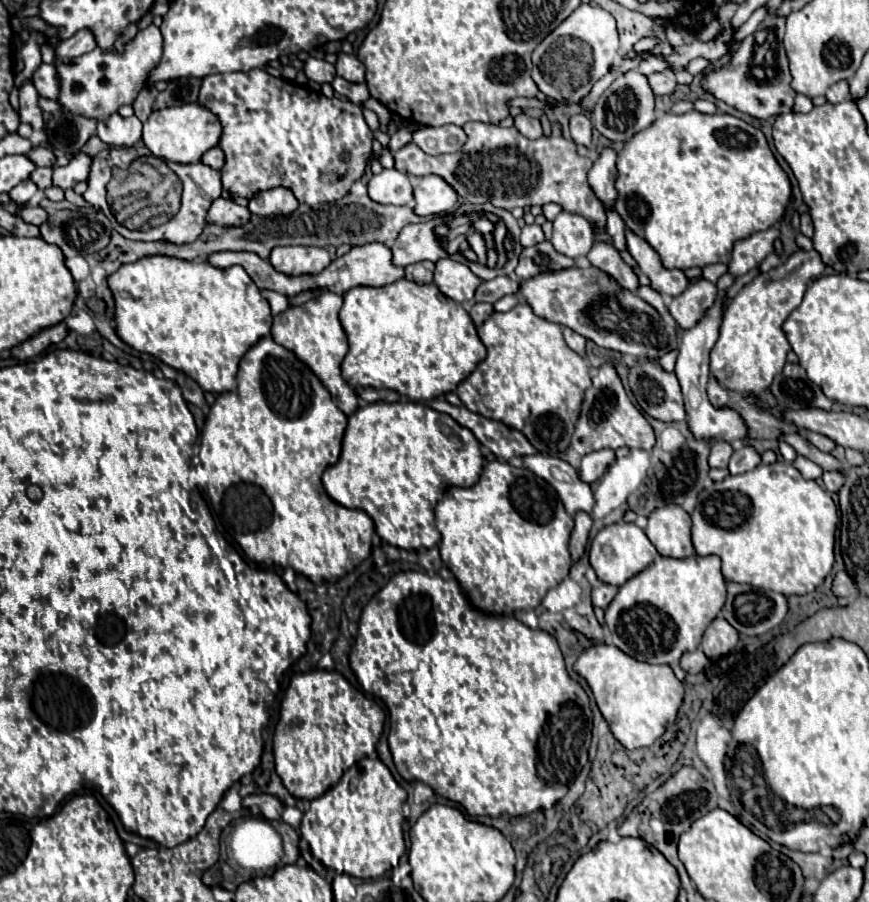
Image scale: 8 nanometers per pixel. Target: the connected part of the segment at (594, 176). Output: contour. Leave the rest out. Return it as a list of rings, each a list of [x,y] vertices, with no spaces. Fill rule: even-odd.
[[[603,148],[597,156],[597,160],[593,162],[593,168],[589,170],[589,186],[593,188],[593,192],[597,194],[597,198],[613,208],[615,204],[615,178],[617,178],[617,152],[613,148]]]

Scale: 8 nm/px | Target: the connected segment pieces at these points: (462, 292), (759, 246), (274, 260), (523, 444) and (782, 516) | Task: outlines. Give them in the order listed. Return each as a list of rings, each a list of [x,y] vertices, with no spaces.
[[[443,258],[435,264],[435,284],[437,288],[455,302],[469,302],[475,296],[475,290],[483,282],[475,276],[465,264]]]
[[[769,228],[763,232],[755,232],[749,238],[737,240],[731,252],[731,260],[729,260],[729,274],[743,276],[751,268],[759,266],[761,260],[773,250],[773,242],[777,236],[779,236],[779,230]]]
[[[277,246],[269,262],[283,274],[317,274],[329,266],[331,256],[325,248],[317,246]]]
[[[435,400],[431,402],[431,408],[449,414],[461,426],[469,428],[475,434],[475,438],[499,458],[511,460],[537,452],[535,446],[531,446],[531,442],[527,442],[527,438],[519,434],[519,430],[511,430],[509,426],[503,426],[503,422],[491,422],[481,414],[469,412],[465,406],[451,406],[445,400]]]
[[[785,462],[761,464],[755,470],[727,476],[715,482],[711,490],[701,494],[693,518],[693,546],[699,556],[717,554],[723,560],[723,576],[731,582],[751,584],[765,590],[775,590],[785,596],[813,592],[833,568],[833,546],[837,530],[837,506],[833,498],[815,482],[801,476],[801,472]]]

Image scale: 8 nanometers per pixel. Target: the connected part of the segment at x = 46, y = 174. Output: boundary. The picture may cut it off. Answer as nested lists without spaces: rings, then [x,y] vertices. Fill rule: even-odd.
[[[37,168],[33,174],[31,174],[31,180],[37,184],[39,190],[45,190],[49,188],[53,182],[51,182],[51,174],[53,174],[53,168]]]

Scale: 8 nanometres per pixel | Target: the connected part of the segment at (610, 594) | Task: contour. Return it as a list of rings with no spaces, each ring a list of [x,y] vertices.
[[[601,584],[599,588],[593,588],[593,606],[599,606],[599,608],[607,608],[609,602],[615,598],[617,594],[617,586],[611,586],[611,584]]]

